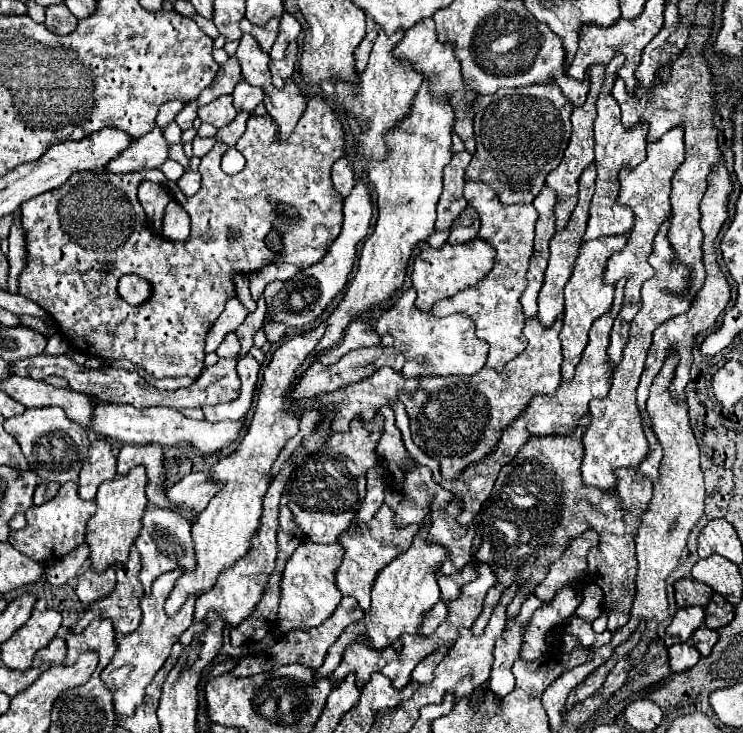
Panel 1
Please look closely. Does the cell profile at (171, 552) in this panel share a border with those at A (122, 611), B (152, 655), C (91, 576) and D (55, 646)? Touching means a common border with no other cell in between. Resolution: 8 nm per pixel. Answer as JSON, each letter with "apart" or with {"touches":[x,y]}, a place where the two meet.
{"A":{"touches":[140,569]},"B":{"touches":[163,574]},"C":"apart","D":"apart"}

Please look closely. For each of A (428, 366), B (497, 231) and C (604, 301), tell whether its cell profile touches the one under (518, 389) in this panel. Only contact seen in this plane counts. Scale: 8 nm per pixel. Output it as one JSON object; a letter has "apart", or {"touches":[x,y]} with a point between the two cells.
{"A":{"touches":[453,374]},"B":{"touches":[515,356]},"C":{"touches":[561,348]}}

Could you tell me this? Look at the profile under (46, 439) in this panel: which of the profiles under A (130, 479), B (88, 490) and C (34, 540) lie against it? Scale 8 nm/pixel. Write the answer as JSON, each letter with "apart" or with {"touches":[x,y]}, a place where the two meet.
{"A":"apart","B":{"touches":[84,459]},"C":{"touches":[69,481]}}

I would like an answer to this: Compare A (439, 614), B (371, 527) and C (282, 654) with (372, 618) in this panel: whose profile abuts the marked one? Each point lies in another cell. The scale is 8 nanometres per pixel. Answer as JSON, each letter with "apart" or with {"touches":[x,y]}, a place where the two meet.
{"A":{"touches":[424,616]},"B":{"touches":[386,565]},"C":{"touches":[336,639]}}

